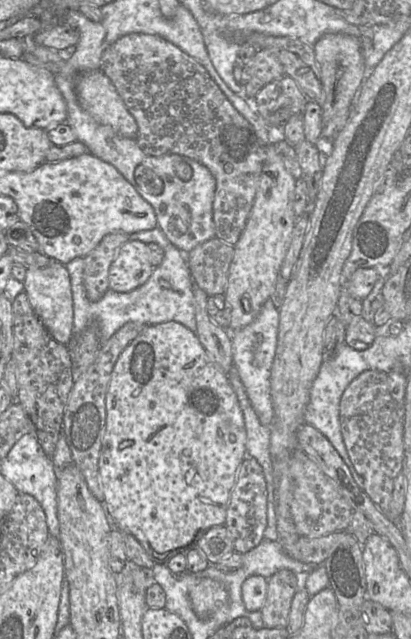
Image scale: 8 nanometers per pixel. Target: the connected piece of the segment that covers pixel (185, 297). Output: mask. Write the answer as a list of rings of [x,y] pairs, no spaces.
[[[159,227],[129,235],[129,240],[138,240],[145,244],[156,243],[164,250],[161,264],[154,268],[149,279],[139,288],[118,293],[108,290],[102,299],[91,302],[83,285],[84,258],[77,257],[65,265],[70,276],[73,298],[73,333],[79,335],[89,328],[97,332],[101,346],[128,322],[143,325],[156,325],[169,321],[178,322],[196,333],[195,301],[193,280],[187,264],[186,255],[174,246]]]

